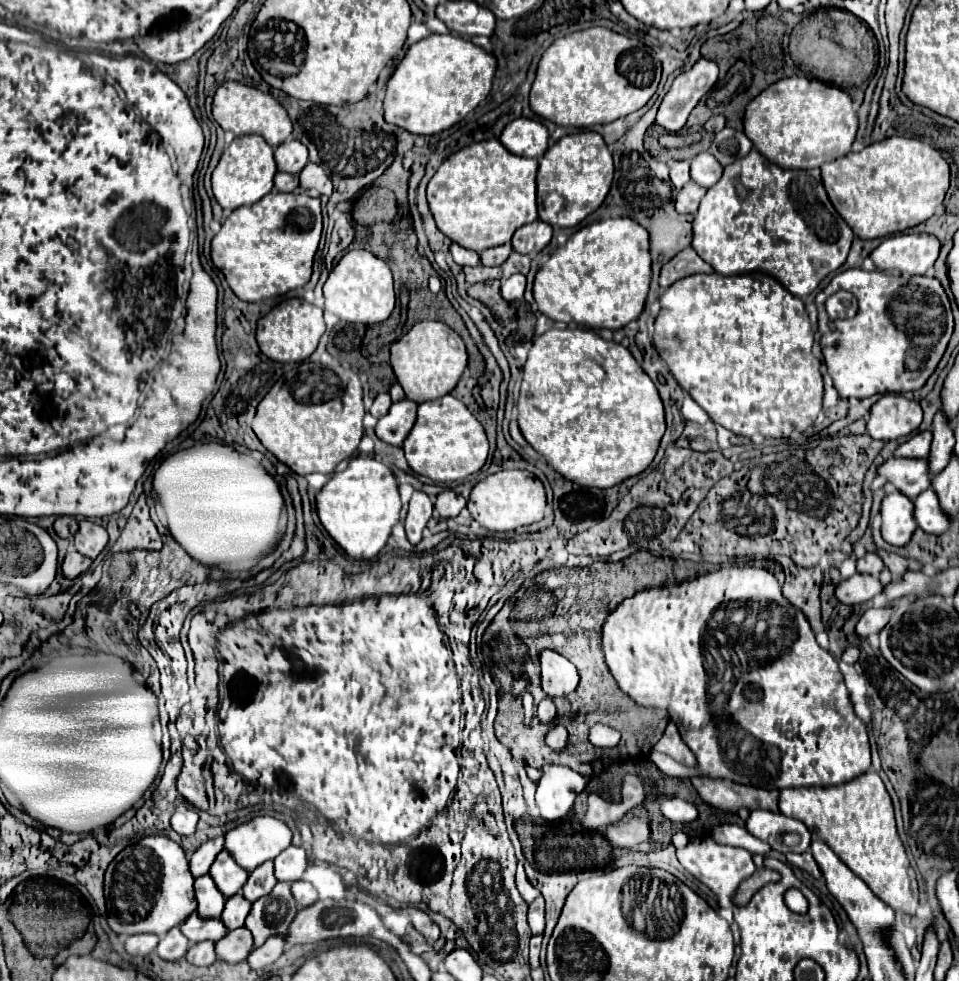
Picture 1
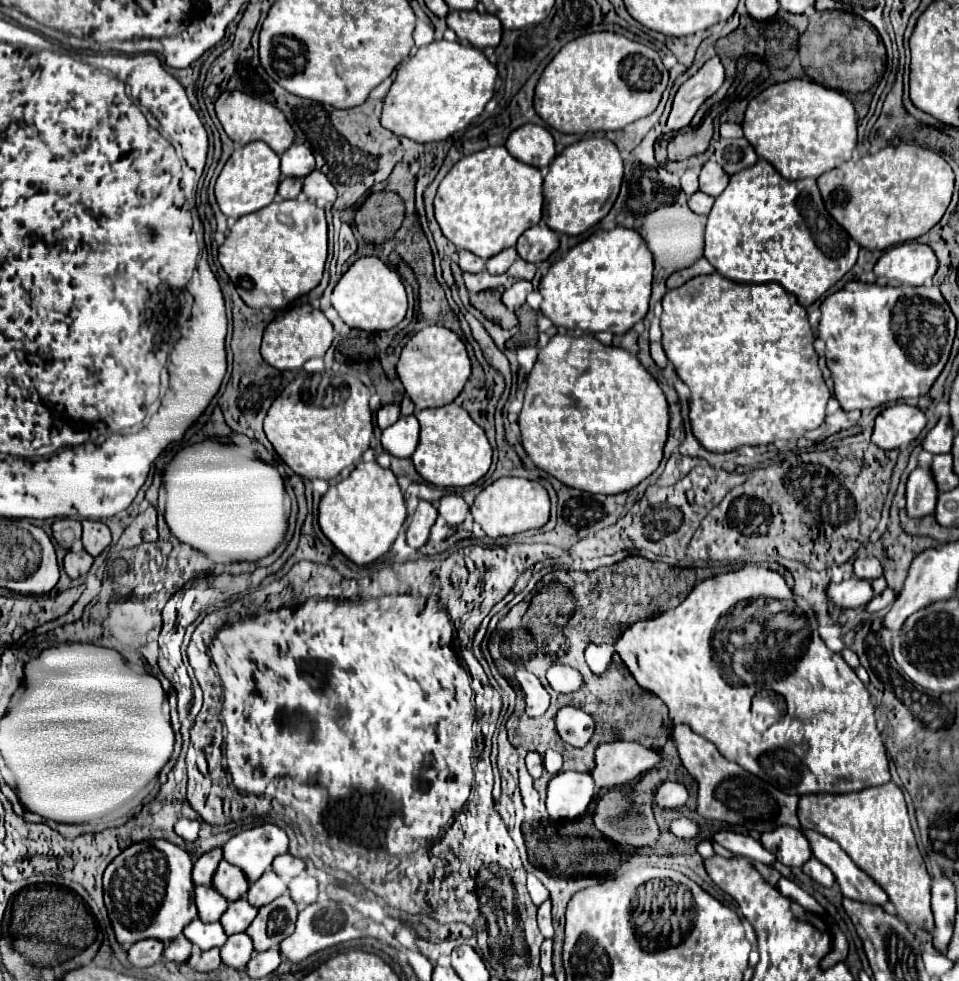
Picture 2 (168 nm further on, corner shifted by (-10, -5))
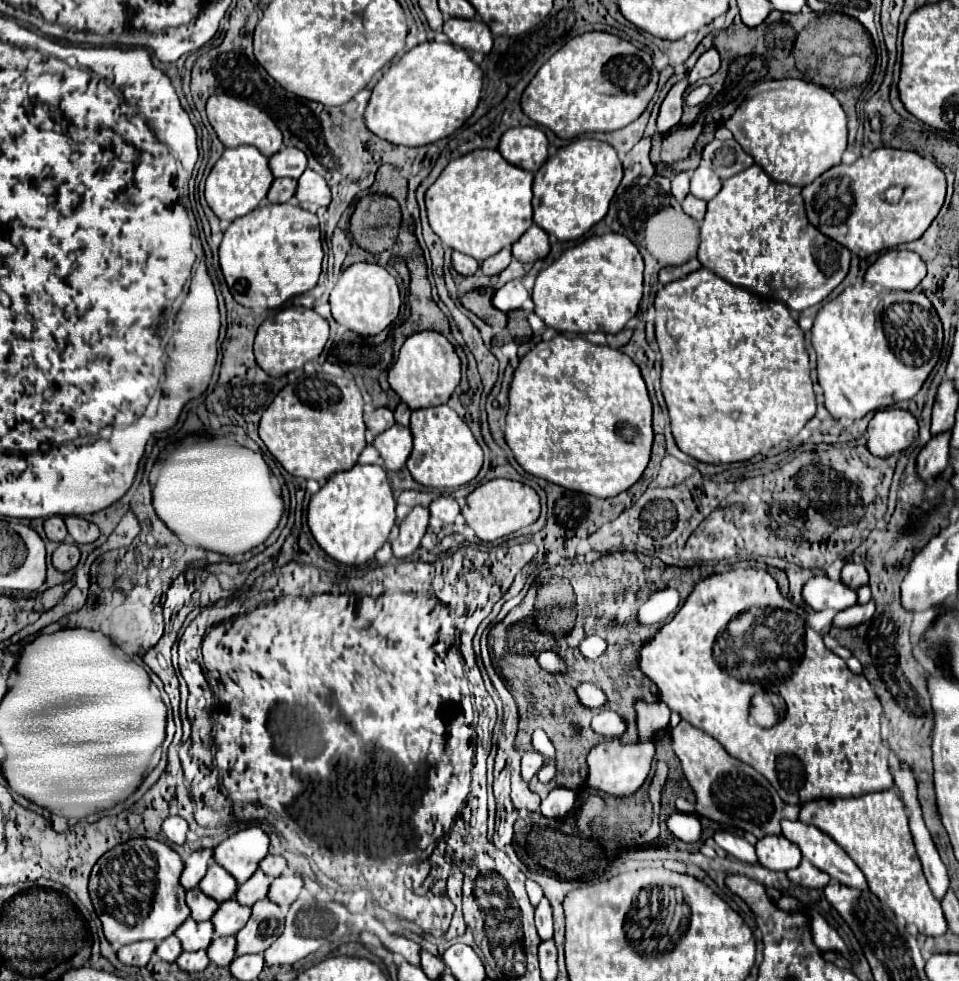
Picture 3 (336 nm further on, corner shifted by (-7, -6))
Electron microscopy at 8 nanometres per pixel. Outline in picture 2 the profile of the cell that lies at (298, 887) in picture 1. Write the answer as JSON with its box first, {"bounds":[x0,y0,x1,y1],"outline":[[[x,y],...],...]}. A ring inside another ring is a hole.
{"bounds":[288,875,318,909],"outline":[[[298,875],[288,883],[288,893],[298,909],[314,903],[318,897],[318,881],[310,875]]]}

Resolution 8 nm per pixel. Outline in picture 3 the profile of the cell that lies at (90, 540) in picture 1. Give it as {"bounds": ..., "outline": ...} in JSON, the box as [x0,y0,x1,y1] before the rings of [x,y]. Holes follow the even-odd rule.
{"bounds":[65,516,101,544],"outline":[[[67,516],[65,518],[65,524],[67,524],[67,530],[69,530],[69,536],[77,542],[77,544],[91,544],[95,542],[101,534],[99,534],[99,528],[83,518],[77,518],[77,516]]]}

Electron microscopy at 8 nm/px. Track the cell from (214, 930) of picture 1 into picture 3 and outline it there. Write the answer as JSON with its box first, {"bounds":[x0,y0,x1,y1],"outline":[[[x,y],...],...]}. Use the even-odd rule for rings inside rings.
{"bounds":[175,918,213,952],"outline":[[[187,918],[181,928],[177,928],[175,936],[181,940],[181,946],[185,952],[195,952],[201,948],[209,948],[213,940],[213,924],[211,922],[195,922],[193,918]]]}

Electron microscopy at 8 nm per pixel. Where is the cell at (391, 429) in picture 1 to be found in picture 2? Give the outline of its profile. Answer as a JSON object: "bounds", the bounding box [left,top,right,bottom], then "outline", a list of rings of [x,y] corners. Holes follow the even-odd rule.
{"bounds":[382,415,420,459],"outline":[[[414,415],[400,417],[394,425],[390,425],[382,433],[382,447],[398,459],[408,459],[416,451],[418,433],[420,433],[420,425]]]}

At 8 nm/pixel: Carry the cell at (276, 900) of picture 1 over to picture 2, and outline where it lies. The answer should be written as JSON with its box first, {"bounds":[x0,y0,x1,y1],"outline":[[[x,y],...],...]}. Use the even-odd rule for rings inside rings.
{"bounds":[246,893,296,951],"outline":[[[284,893],[272,903],[258,909],[256,919],[246,929],[246,935],[254,943],[254,951],[266,951],[278,947],[292,931],[296,923],[296,905],[290,895]]]}

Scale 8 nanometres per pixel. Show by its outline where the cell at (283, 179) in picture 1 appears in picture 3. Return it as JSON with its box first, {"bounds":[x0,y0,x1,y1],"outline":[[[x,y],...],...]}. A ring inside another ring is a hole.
{"bounds":[267,178,297,202],"outline":[[[277,178],[267,194],[269,202],[287,202],[291,196],[295,196],[297,180],[293,178]]]}

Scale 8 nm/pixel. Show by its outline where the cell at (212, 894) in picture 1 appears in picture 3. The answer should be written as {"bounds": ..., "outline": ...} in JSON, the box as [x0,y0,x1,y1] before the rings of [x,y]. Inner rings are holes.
{"bounds":[187,888,219,922],"outline":[[[193,888],[193,890],[187,890],[187,906],[191,908],[191,918],[197,920],[197,922],[203,922],[203,920],[211,920],[211,916],[217,912],[219,904],[205,896],[199,888]]]}

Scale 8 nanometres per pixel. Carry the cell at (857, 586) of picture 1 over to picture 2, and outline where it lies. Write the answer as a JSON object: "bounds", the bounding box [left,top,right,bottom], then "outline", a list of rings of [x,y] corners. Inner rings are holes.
{"bounds":[826,577,874,609],"outline":[[[848,577],[840,583],[830,581],[826,587],[826,597],[842,609],[856,609],[856,607],[864,607],[874,597],[874,593],[868,581]]]}

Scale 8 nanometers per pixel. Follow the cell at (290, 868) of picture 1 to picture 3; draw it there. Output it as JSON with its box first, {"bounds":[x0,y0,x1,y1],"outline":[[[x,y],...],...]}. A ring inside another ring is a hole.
{"bounds":[259,854,287,878],"outline":[[[269,854],[265,856],[265,860],[261,860],[259,868],[269,876],[269,878],[277,878],[283,874],[283,870],[287,868],[287,860],[283,856],[275,856],[275,854]]]}

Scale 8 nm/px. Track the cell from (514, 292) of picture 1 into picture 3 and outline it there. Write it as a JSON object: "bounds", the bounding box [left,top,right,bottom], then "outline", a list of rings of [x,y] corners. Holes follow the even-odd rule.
{"bounds":[493,280,529,312],"outline":[[[511,280],[505,286],[501,286],[495,296],[493,296],[493,306],[503,310],[503,312],[511,312],[521,308],[521,304],[529,298],[529,292],[525,290],[525,286],[521,284],[521,280]]]}

